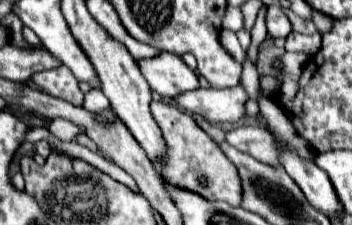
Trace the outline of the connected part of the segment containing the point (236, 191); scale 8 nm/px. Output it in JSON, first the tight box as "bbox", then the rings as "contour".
{"bbox":[151,101,243,207],"contour":[[[153,101],[151,111],[169,147],[169,161],[167,161],[167,167],[161,169],[161,177],[177,187],[199,193],[205,199],[227,201],[233,207],[241,205],[243,191],[241,191],[241,179],[239,179],[239,173],[235,171],[235,165],[223,155],[219,145],[195,123],[195,119],[185,111],[177,109],[175,105],[167,105],[163,101]]]}

